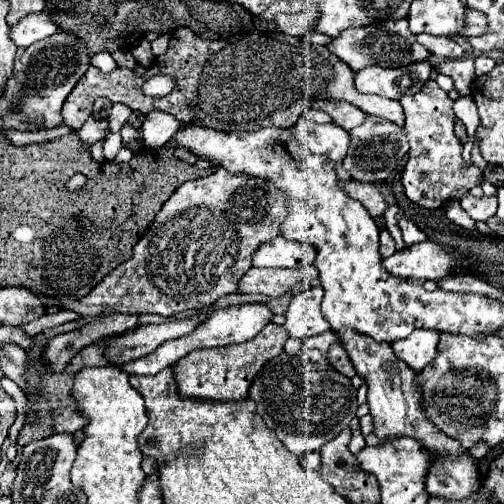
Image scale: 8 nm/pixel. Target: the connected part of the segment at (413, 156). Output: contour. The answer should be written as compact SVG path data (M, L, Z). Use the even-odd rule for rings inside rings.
M428 81L416 95L400 99L406 115L408 137L408 163L402 171L402 183L406 197L426 209L442 207L454 189L472 189L482 175L478 165L468 165L462 157L462 145L454 135L456 115L452 111L454 101L436 81Z

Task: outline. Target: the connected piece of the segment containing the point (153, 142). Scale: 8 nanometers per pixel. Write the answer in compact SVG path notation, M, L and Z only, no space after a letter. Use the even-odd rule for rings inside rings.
M152 109L150 113L146 113L146 119L142 123L144 147L146 149L160 149L160 147L164 147L178 125L180 123L178 123L178 119L174 115L158 111L158 109Z

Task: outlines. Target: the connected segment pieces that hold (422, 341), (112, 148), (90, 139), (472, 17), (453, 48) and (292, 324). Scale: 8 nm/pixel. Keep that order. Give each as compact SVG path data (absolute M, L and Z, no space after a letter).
M418 329L406 339L394 341L392 349L398 359L408 363L410 369L422 371L436 357L438 337L440 333L432 333L432 329Z
M108 133L106 141L104 141L104 159L112 161L120 149L122 149L120 133Z
M90 115L86 119L86 123L82 125L82 129L78 131L78 137L86 143L86 145L94 145L98 139L102 139L106 131L106 121L104 119L96 119L94 115Z
M468 9L466 27L464 27L462 35L474 37L474 35L484 35L484 33L486 33L486 17L484 17L484 13L480 13L476 9Z
M418 35L418 43L422 43L438 59L460 59L464 55L462 47L454 39L436 35Z
M320 285L308 287L306 291L292 297L284 317L284 329L294 339L308 339L320 333L328 331L328 321L324 321L324 315L320 313L320 301L324 297L324 289Z

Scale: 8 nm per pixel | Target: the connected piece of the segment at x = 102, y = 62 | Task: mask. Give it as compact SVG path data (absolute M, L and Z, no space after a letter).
M104 51L104 53L96 53L96 55L90 59L90 63L104 73L109 73L117 67L116 62L112 59L112 55L106 53L106 51Z

